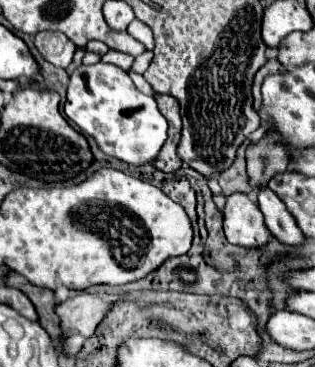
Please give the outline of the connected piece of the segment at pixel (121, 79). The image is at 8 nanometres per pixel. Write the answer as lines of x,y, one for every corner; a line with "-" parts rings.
98,62
94,66
78,66
70,76
64,112
84,134
94,136
108,156
128,164
152,162
166,140
168,122
160,114
156,100
142,94
128,72
114,64

